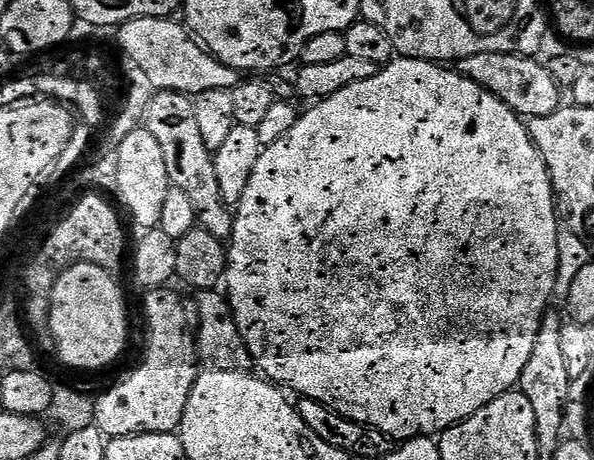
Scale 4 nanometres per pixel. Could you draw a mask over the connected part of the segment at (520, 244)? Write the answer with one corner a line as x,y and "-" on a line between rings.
396,58
386,64
373,77
365,81
357,81
328,99
318,100
308,111
300,114
297,125
281,137
281,141
273,141
273,145
263,148
261,157
257,157
257,165
253,169
253,177
249,177
249,185
245,188
245,197
241,197
238,207
234,208
233,218
235,224
231,230
229,246
227,247
227,274
225,276
225,294
231,300
231,308
235,314
237,325
241,329
241,337
245,337
245,345
249,349
254,366
270,382
286,389
288,392
296,391
296,396
313,401
321,401
329,409
349,417
353,421
363,423
366,427
377,429
396,441
410,441
420,437
438,437
453,425
463,423
473,413
485,409
489,401
501,397
507,391
518,388
521,373
525,373
525,365
529,365
529,357
533,357
533,345
537,345
539,330
543,324
543,317
552,306
551,298
557,295
559,285
559,249
557,237
561,230
559,215
555,212
557,200
555,189
551,184
549,169
537,145
531,139
528,124
501,99
473,81
469,77
460,75
458,70
451,71
447,65
429,59

